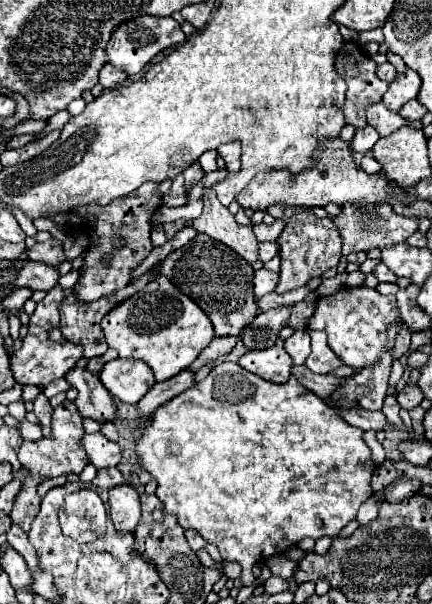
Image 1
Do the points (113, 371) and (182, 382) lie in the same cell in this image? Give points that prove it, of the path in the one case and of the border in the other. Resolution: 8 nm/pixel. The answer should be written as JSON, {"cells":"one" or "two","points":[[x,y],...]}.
{"cells":"two","points":[[137,405],[137,403],[150,391],[150,388],[152,388],[152,386],[155,386],[155,383],[157,381]]}

